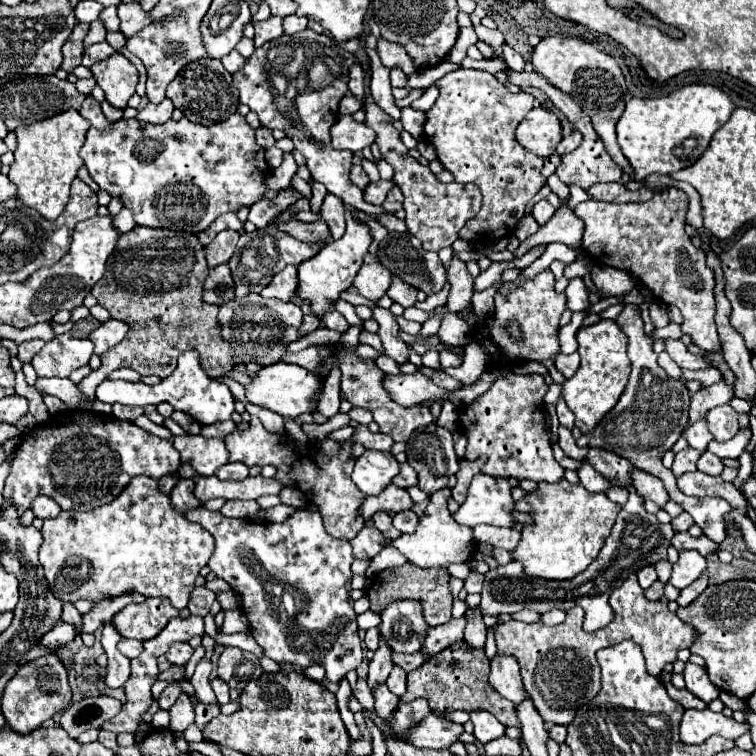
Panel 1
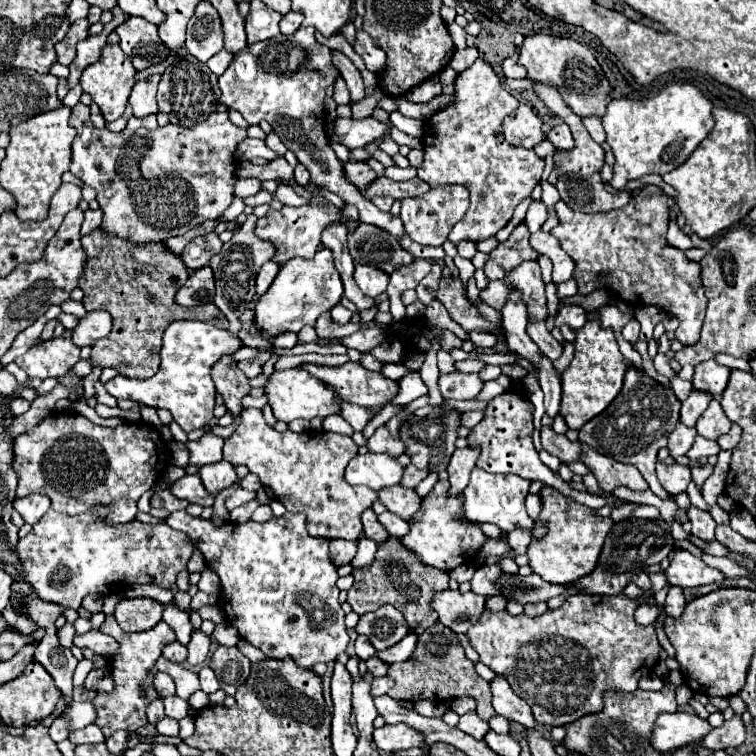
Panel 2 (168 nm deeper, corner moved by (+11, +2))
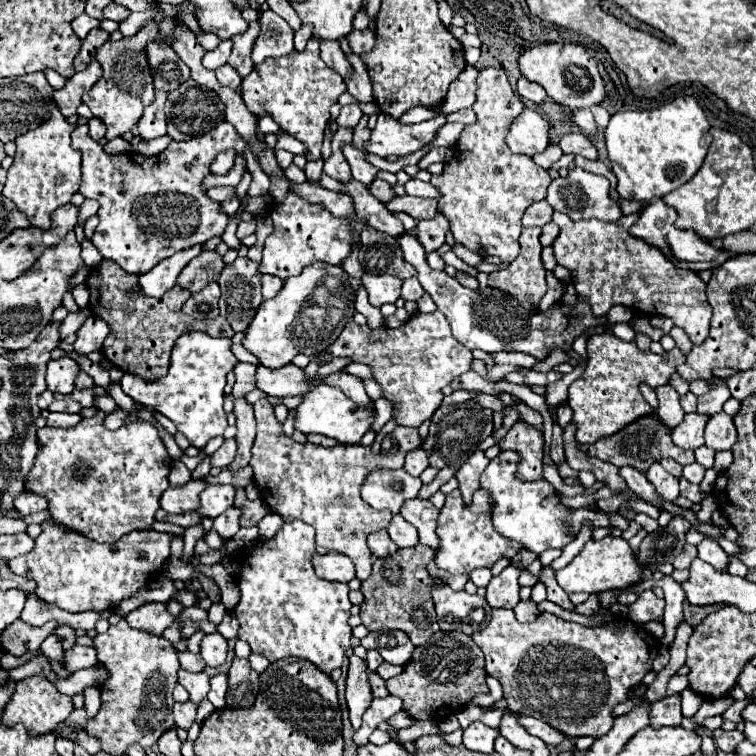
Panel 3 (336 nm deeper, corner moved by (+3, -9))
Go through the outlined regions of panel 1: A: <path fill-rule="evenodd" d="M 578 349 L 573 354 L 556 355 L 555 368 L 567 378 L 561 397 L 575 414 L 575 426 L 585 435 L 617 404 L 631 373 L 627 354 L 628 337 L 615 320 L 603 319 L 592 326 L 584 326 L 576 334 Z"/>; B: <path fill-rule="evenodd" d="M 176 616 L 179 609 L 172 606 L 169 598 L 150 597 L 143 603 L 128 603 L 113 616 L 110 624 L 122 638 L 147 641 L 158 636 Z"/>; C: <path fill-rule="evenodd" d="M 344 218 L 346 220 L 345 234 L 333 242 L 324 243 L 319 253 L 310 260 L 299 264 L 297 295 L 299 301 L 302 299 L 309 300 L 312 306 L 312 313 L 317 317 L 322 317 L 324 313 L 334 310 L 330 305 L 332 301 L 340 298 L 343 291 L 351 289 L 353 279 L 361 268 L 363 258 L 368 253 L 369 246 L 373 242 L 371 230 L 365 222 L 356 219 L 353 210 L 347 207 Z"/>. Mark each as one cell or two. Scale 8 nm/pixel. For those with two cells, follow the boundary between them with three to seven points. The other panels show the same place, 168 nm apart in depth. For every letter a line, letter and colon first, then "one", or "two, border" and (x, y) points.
A: two, border (575, 351), (579, 356), (579, 365), (567, 379)
B: one
C: one

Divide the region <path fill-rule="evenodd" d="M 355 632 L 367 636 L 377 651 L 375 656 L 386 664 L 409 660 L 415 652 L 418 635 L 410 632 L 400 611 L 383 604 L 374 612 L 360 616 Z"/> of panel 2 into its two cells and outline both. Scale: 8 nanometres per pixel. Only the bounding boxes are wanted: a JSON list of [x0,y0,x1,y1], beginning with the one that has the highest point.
[[355,604,410,651],[375,632,418,665]]

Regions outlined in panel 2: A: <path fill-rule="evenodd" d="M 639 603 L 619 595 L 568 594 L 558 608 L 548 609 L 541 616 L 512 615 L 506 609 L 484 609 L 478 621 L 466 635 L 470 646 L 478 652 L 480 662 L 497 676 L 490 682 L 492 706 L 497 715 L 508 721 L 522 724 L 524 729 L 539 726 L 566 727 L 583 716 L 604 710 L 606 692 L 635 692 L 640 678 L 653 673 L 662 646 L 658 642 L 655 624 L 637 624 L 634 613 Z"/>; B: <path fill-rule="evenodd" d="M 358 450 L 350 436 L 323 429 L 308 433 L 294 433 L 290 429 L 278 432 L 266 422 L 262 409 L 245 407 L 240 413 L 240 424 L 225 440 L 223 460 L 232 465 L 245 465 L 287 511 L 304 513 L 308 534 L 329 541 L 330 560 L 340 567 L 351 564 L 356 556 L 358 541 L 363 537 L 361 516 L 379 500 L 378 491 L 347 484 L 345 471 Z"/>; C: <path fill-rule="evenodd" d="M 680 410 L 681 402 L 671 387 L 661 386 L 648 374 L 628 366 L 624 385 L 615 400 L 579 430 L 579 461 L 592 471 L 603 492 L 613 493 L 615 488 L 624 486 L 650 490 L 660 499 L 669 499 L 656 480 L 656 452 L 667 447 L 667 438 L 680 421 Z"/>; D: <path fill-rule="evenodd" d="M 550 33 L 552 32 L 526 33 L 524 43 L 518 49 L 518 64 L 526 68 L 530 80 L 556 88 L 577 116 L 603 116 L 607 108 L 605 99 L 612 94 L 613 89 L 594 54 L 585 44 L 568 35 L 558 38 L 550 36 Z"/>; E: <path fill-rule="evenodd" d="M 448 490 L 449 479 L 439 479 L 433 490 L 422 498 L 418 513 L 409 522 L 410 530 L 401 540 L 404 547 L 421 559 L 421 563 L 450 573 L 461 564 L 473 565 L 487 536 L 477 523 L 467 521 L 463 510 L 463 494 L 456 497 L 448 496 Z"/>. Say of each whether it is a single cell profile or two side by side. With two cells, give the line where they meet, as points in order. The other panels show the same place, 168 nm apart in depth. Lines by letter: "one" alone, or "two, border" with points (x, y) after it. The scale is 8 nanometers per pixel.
A: two, border (497, 676), (501, 675), (509, 687), (527, 704), (538, 726)
B: two, border (329, 541), (333, 538), (340, 538), (357, 542)
C: two, border (581, 443), (586, 443), (599, 453), (624, 463), (630, 463), (639, 472), (649, 489)
D: one
E: one

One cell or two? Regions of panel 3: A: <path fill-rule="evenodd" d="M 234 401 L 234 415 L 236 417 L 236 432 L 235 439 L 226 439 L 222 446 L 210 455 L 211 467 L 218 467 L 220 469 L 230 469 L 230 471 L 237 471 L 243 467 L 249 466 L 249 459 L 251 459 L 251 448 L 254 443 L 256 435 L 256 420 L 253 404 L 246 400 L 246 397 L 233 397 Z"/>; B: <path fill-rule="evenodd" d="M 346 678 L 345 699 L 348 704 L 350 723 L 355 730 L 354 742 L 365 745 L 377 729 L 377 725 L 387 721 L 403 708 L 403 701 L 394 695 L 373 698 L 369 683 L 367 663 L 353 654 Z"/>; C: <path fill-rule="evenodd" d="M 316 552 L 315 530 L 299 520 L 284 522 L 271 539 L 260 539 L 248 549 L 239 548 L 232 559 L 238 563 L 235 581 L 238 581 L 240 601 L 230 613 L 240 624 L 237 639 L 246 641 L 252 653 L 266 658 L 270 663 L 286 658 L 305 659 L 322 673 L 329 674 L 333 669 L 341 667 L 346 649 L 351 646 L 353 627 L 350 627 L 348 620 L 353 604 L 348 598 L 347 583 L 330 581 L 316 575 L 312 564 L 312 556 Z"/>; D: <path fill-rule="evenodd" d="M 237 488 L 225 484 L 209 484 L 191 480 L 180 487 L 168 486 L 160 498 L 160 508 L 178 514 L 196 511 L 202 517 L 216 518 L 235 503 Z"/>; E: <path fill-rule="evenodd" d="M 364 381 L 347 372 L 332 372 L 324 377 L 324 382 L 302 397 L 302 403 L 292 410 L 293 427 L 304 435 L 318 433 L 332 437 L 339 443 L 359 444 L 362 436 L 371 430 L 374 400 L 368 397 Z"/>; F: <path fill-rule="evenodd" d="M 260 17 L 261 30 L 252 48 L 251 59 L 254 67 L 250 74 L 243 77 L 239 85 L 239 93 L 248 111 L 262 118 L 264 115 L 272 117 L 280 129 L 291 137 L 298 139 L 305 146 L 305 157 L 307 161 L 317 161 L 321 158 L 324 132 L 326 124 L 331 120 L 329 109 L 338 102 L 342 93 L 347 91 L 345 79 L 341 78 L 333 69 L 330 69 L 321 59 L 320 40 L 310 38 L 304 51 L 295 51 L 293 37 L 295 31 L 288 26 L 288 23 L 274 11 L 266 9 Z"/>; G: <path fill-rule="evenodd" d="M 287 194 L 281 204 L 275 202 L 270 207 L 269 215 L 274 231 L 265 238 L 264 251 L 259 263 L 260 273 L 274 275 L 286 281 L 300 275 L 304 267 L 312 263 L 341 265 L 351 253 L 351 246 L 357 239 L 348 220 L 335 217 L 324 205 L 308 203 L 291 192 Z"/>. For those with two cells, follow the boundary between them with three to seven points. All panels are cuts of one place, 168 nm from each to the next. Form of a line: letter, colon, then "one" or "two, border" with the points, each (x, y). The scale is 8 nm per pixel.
A: two, border (235, 439), (235, 454), (227, 467)
B: two, border (373, 698), (361, 716), (360, 726), (355, 730)
C: one
D: two, border (209, 484), (199, 495), (200, 506), (197, 511)
E: two, border (323, 383), (336, 386), (358, 406), (372, 408)
F: two, border (293, 50), (281, 56), (265, 58), (255, 64)
G: one

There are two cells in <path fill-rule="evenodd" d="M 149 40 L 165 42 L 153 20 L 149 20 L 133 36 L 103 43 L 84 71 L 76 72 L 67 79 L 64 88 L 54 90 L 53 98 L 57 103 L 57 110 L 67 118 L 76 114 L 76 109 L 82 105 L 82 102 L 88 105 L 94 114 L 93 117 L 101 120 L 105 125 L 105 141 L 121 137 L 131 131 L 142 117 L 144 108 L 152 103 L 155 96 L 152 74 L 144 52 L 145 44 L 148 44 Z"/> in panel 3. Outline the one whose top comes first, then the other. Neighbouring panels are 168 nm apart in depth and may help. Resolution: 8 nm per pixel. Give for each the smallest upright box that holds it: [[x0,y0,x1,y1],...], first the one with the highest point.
[[82,20,165,141],[53,58,102,118]]

